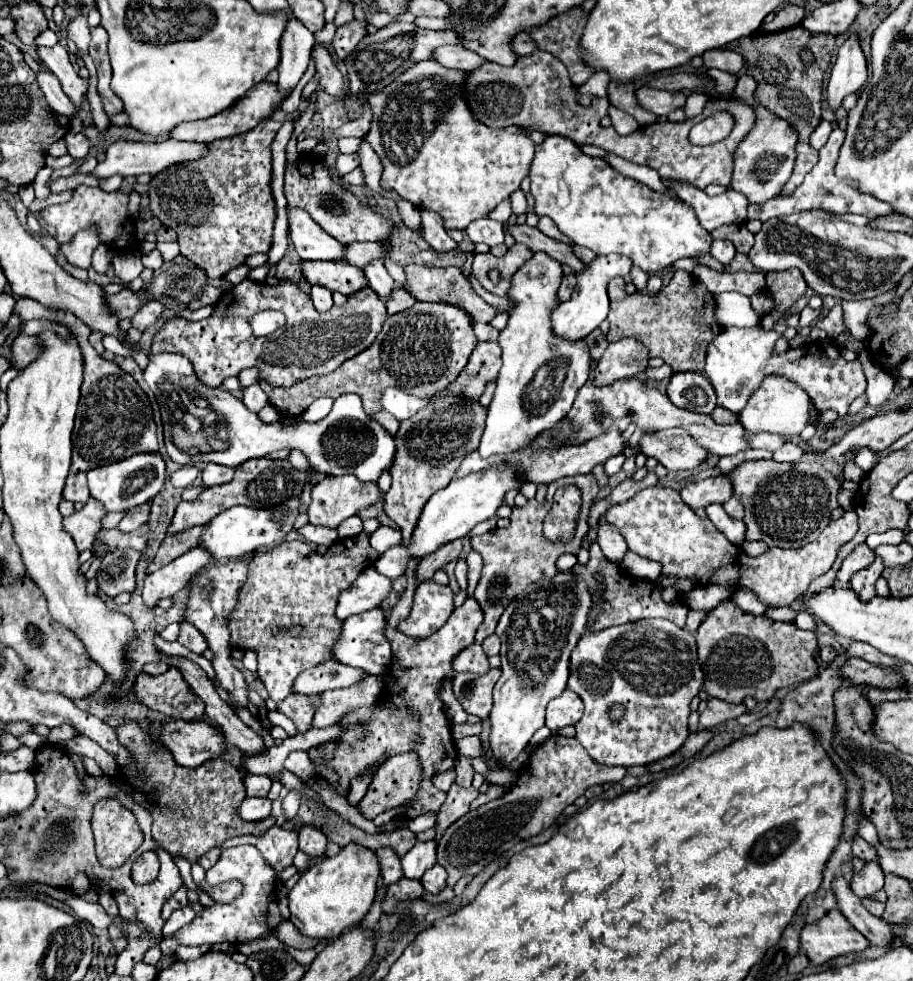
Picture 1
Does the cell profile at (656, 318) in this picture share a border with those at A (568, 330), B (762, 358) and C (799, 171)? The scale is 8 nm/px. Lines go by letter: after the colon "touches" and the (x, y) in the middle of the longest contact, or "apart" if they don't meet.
A: touches (607, 292)
B: touches (706, 348)
C: apart

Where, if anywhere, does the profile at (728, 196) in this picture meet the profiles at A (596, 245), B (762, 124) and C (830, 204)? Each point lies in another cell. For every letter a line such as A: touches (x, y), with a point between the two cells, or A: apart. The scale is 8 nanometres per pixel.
A: touches (695, 215)
B: touches (740, 193)
C: touches (746, 212)

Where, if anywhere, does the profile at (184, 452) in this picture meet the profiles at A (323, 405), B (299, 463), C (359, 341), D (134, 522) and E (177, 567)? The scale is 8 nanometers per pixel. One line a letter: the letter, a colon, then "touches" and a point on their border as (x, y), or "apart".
A: touches (322, 418)
B: touches (303, 454)
C: touches (191, 364)
D: apart
E: apart

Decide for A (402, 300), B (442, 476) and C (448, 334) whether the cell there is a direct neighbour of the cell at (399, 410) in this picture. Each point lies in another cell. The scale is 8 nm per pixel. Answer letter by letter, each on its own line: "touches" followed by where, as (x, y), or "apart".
A: apart
B: touches (416, 412)
C: touches (401, 390)

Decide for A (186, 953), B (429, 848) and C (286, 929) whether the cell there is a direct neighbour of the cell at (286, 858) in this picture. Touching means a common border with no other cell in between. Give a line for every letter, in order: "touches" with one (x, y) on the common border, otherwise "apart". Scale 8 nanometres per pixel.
A: apart
B: apart
C: apart

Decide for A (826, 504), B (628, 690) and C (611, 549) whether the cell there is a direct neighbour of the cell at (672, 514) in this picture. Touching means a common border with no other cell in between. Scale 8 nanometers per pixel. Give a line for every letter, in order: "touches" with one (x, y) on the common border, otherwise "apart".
A: touches (801, 546)
B: apart
C: touches (619, 532)

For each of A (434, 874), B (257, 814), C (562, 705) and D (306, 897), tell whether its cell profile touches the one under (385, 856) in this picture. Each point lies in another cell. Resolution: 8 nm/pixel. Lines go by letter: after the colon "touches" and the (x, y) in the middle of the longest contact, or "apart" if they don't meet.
A: apart
B: apart
C: apart
D: touches (379, 865)

